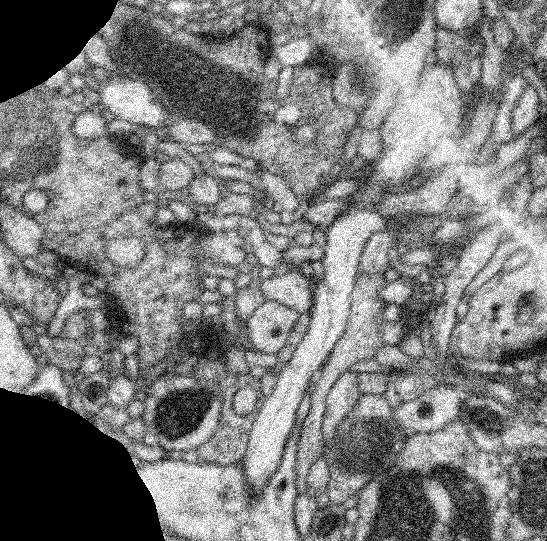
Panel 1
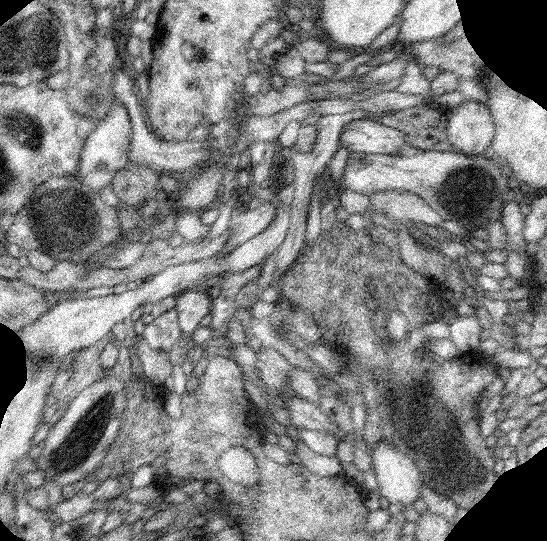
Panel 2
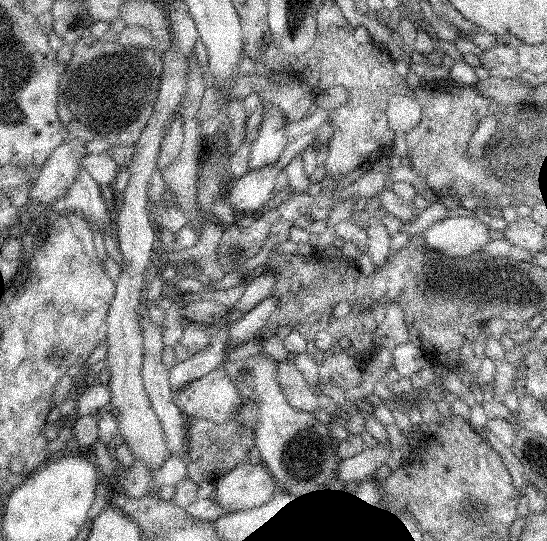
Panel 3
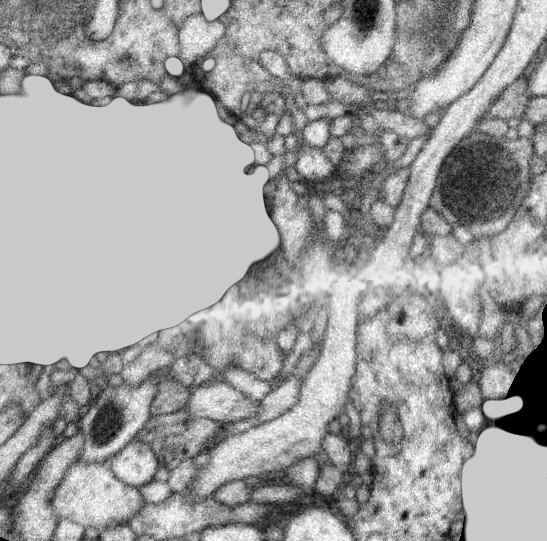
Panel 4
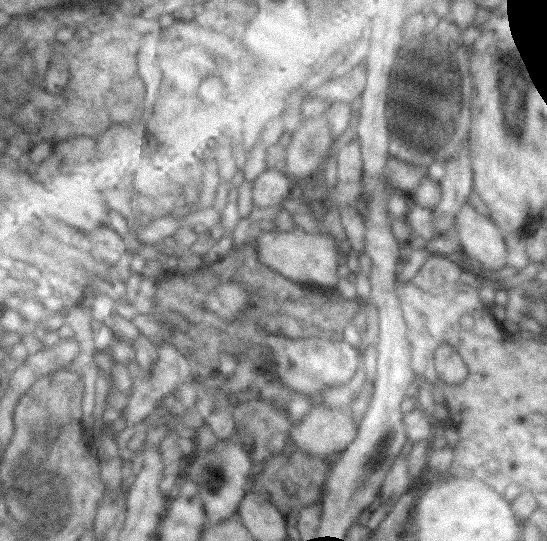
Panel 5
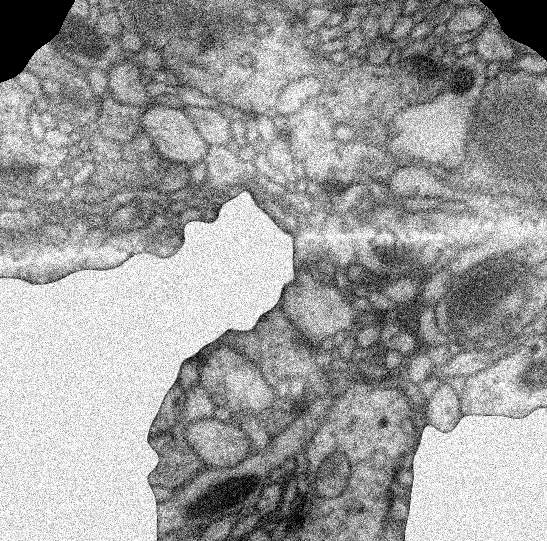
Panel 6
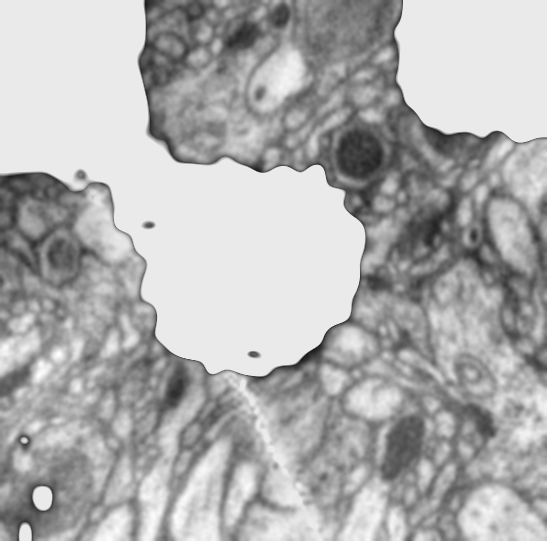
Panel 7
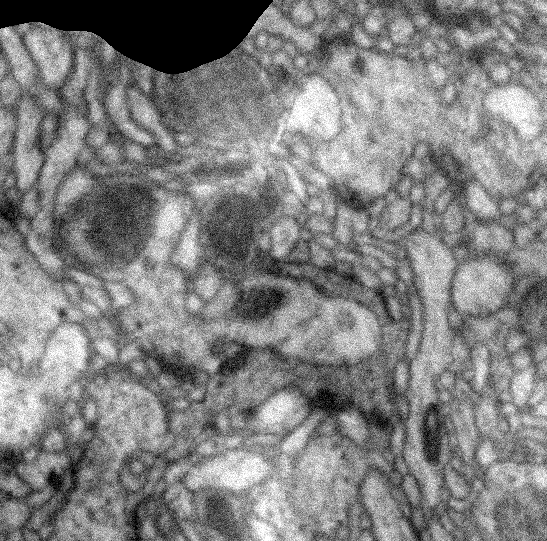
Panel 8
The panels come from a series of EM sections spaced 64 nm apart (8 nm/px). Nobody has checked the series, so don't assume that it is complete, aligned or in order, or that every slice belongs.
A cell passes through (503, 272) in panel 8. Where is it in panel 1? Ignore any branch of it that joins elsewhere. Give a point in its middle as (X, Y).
(130, 100)

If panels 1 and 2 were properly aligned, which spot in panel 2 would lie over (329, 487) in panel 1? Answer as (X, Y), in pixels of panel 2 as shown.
(25, 246)

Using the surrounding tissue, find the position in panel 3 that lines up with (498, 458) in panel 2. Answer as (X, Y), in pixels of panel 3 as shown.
(532, 322)

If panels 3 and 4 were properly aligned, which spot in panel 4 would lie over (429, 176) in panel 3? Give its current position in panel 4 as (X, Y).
(135, 74)

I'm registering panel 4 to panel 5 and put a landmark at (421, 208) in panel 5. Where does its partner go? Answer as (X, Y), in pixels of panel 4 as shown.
(438, 259)

